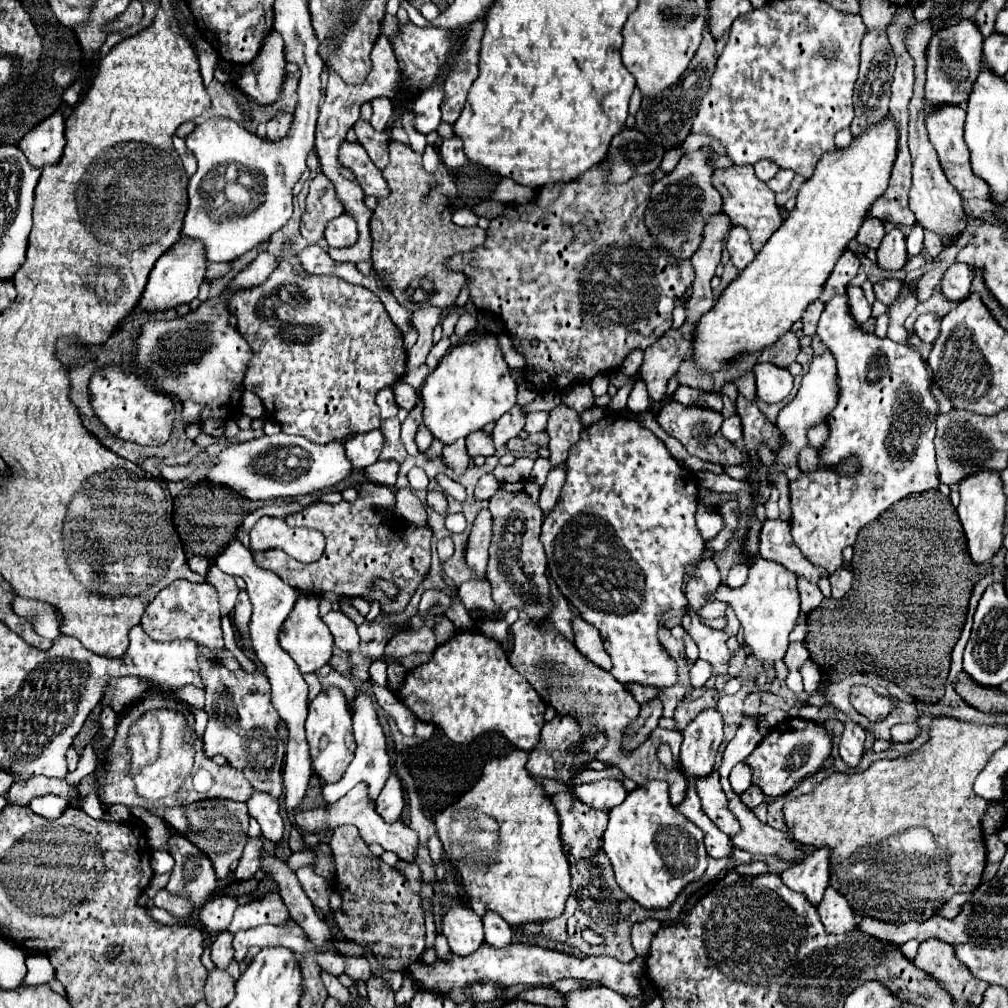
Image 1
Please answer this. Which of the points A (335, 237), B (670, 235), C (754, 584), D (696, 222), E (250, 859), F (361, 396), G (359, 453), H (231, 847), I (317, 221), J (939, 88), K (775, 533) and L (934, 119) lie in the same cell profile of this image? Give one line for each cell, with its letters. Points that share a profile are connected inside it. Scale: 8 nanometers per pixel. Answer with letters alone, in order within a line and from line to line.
A
B D
C
E
F
G
H
I
J
K
L

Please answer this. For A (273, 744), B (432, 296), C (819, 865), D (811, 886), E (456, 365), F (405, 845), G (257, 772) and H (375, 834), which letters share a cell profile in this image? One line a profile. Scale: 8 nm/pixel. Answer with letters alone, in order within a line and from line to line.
A G
B
C D
E
F H

